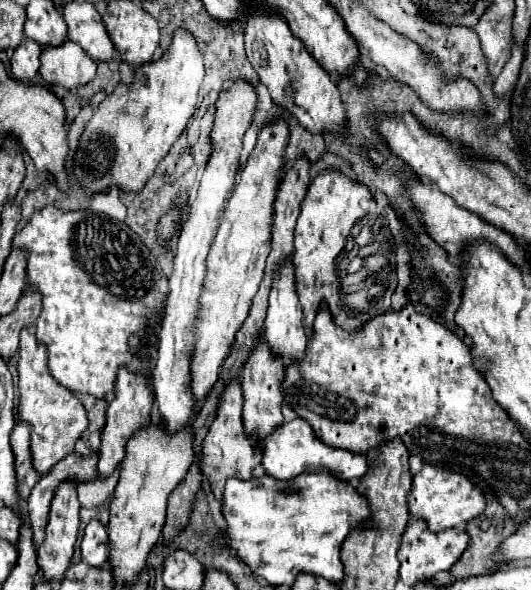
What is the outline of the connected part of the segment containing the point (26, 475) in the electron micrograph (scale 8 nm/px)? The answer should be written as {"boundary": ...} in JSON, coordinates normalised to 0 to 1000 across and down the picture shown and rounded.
{"boundary":[[[60,788],[53,792],[34,792],[30,795],[34,798],[34,839],[41,842],[41,846],[53,846],[53,839],[56,839],[56,829],[64,825],[64,819],[75,812],[72,808],[72,802],[64,805],[64,795],[60,795]]]}

